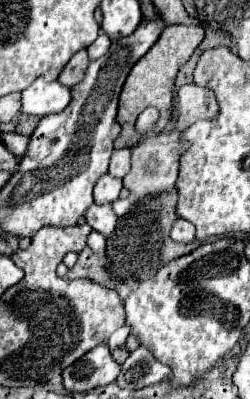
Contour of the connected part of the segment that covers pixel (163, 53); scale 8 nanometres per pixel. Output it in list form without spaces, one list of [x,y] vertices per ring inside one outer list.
[[[167,25],[163,29],[161,37],[157,39],[157,43],[133,65],[133,69],[129,71],[127,81],[123,85],[121,99],[119,99],[117,121],[121,123],[121,135],[115,141],[115,149],[133,147],[133,143],[137,143],[141,139],[141,135],[135,131],[135,119],[147,105],[157,107],[161,113],[159,123],[155,125],[155,131],[165,129],[165,125],[171,117],[171,99],[173,99],[171,93],[173,93],[173,83],[175,83],[177,71],[191,57],[191,53],[199,47],[203,37],[205,37],[205,33],[203,33],[201,25]]]

